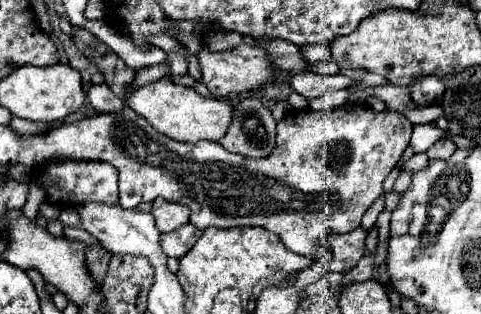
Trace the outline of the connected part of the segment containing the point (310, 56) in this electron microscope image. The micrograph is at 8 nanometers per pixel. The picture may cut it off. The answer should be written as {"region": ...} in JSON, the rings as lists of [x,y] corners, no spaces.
{"region":[[[312,44],[308,48],[300,48],[300,52],[302,52],[304,60],[310,64],[316,64],[316,62],[330,58],[330,48],[326,44]]]}

